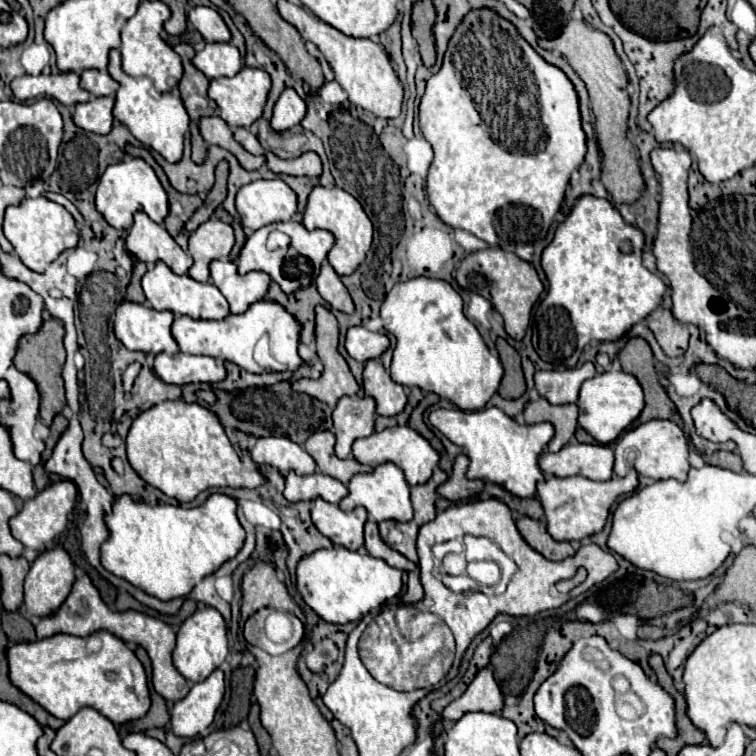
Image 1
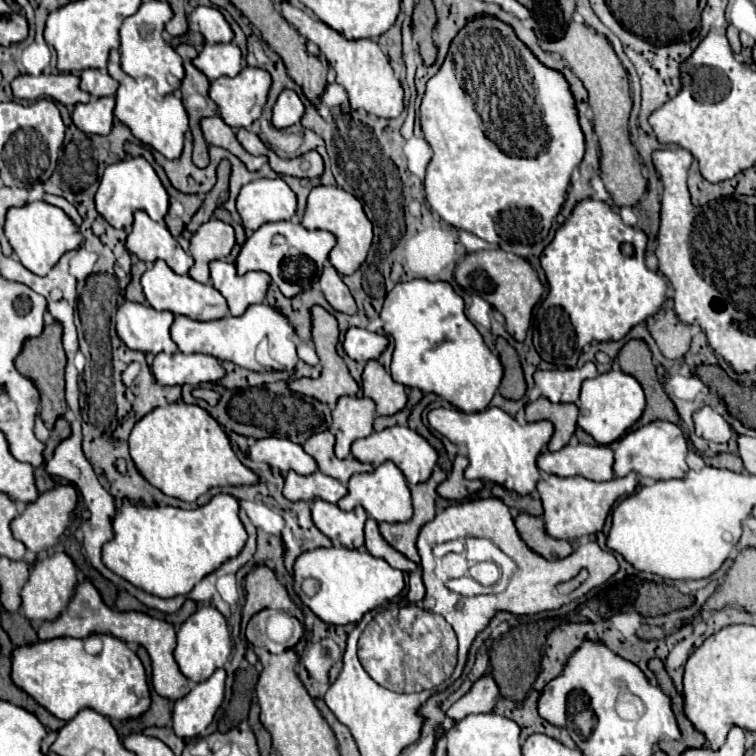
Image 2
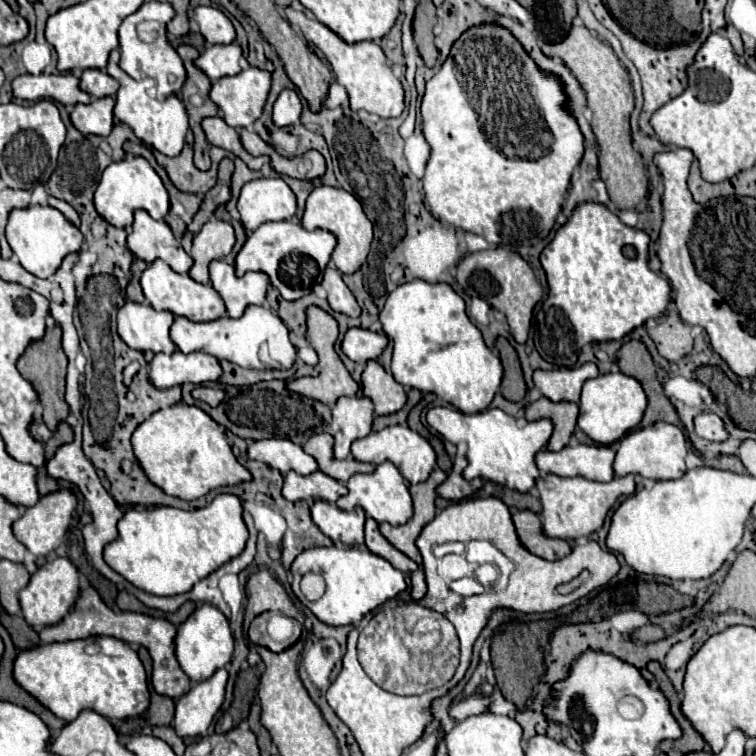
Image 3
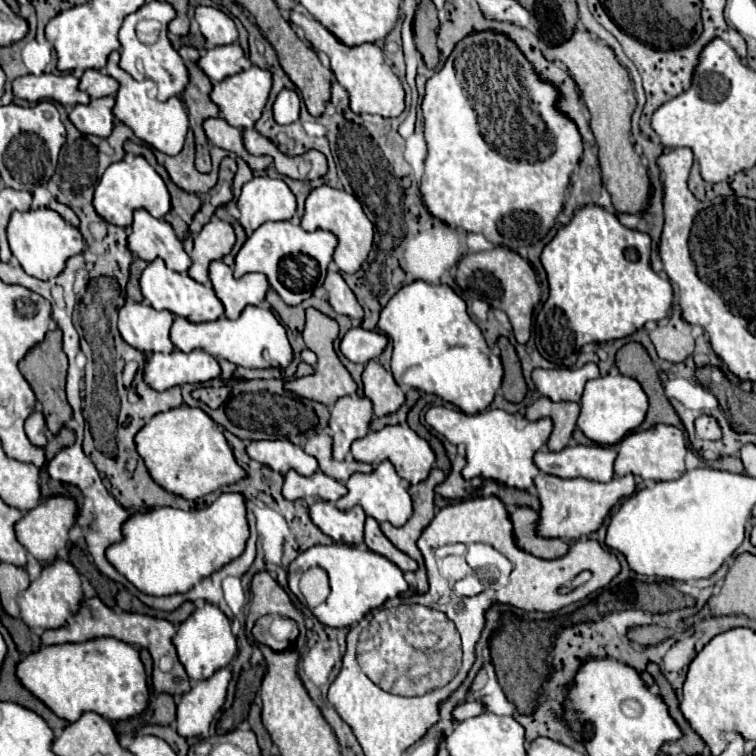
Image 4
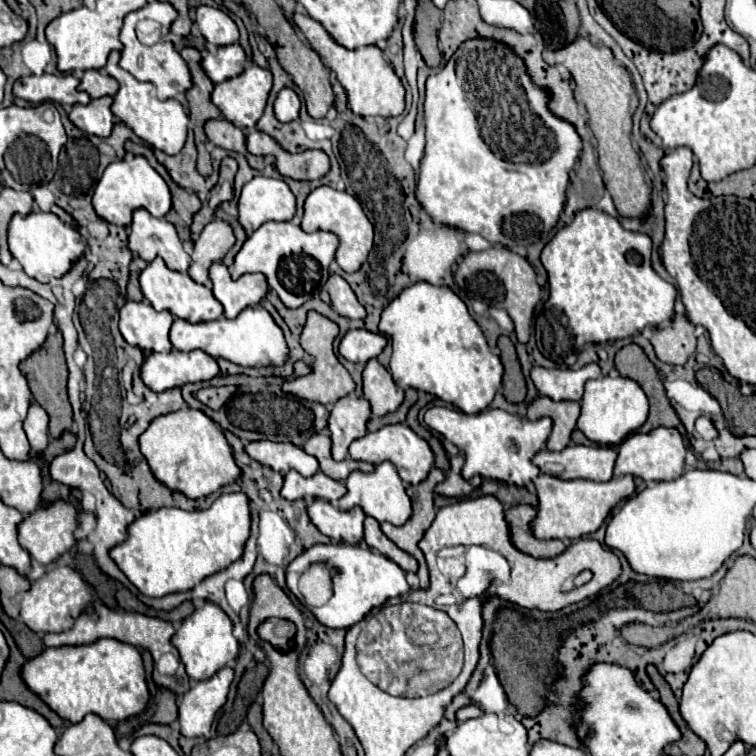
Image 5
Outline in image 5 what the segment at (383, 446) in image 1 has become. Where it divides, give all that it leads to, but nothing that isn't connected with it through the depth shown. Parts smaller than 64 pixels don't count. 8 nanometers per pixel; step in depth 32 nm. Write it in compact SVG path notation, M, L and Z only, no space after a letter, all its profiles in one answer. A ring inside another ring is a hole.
M394 424L394 426L384 426L378 432L368 432L364 438L358 438L350 444L350 456L354 460L362 460L368 464L382 464L384 460L392 462L398 470L398 476L406 480L408 484L420 484L430 468L434 466L434 452L430 450L428 442L422 440L414 430L410 430L408 424Z

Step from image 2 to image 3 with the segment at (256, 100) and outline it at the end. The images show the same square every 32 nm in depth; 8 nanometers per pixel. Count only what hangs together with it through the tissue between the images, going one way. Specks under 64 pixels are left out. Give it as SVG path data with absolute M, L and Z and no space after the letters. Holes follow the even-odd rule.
M246 68L236 76L224 76L212 84L210 98L220 110L220 118L232 128L250 128L254 120L260 118L262 108L266 104L266 96L270 92L270 72L260 68Z

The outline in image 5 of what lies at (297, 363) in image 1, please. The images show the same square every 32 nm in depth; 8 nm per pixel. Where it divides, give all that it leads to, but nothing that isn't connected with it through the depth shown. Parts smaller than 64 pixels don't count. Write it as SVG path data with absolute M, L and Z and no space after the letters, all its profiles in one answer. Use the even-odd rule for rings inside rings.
M248 306L234 320L218 318L212 322L192 324L188 320L176 318L170 328L170 342L174 344L176 350L182 350L182 352L204 350L212 358L226 358L234 364L248 366L248 368L260 368L270 364L284 366L290 354L282 328L274 322L270 312L262 306Z

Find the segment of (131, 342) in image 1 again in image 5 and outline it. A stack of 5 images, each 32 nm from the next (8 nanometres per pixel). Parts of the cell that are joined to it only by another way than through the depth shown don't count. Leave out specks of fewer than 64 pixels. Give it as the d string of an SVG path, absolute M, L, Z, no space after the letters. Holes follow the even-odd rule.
M126 300L120 308L120 332L124 340L144 354L172 350L168 340L172 320L174 316L170 312L156 312L148 302Z

